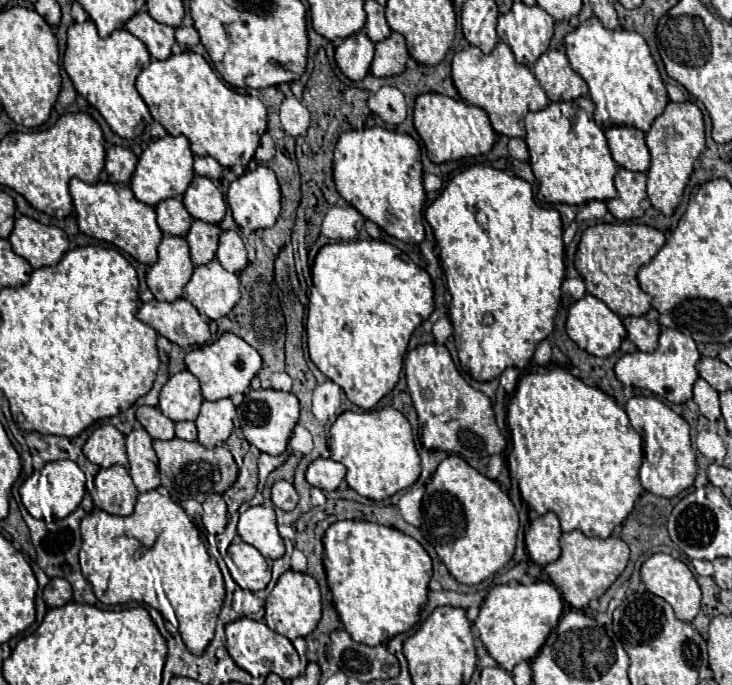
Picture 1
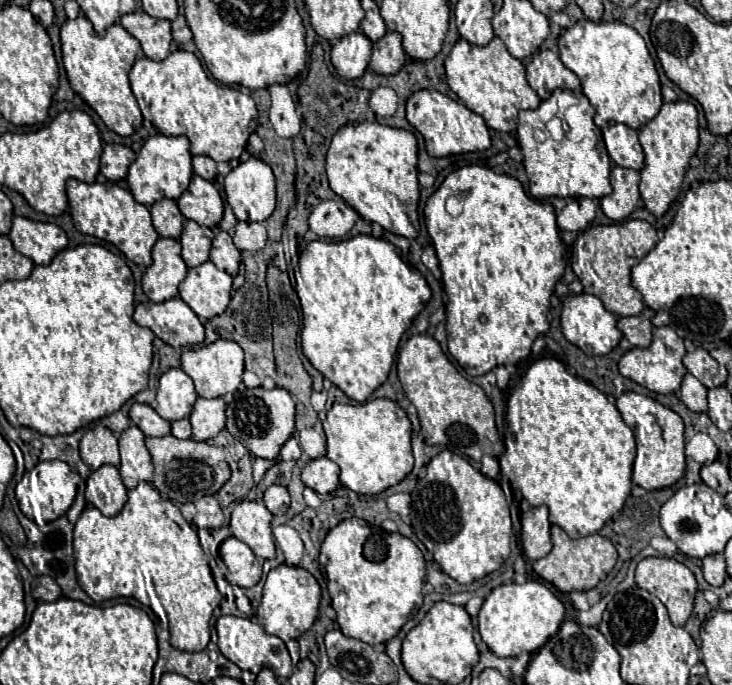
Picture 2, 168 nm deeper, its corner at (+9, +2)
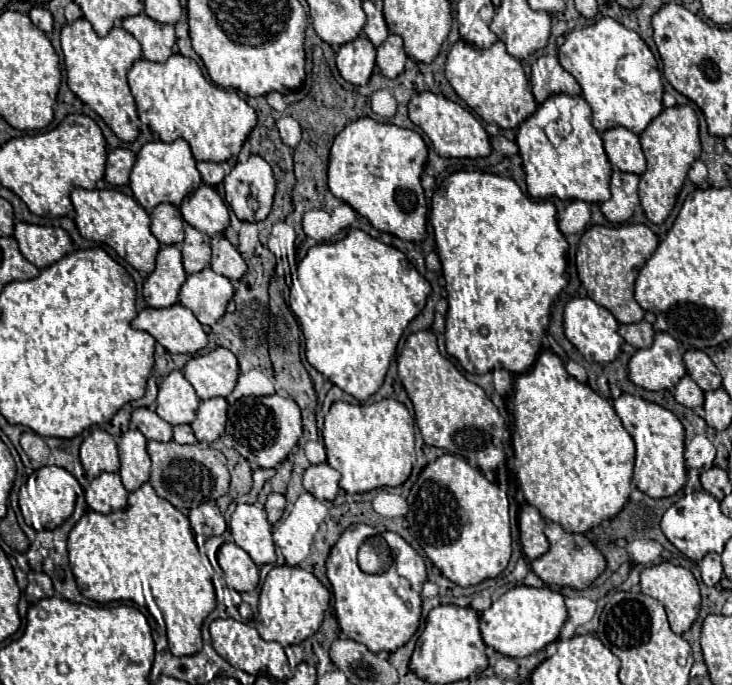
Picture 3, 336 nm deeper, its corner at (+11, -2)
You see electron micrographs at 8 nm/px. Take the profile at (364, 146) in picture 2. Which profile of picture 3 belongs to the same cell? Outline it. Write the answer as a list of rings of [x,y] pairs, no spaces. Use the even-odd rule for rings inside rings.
[[[359,118],[345,126],[333,142],[329,158],[329,190],[347,202],[357,214],[365,216],[373,228],[399,236],[405,242],[423,242],[427,238],[427,202],[421,188],[421,172],[427,162],[427,144],[409,128],[383,124],[373,118]]]

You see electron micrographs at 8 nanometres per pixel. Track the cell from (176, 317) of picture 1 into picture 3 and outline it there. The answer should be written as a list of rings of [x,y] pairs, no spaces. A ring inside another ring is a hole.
[[[183,304],[161,310],[143,308],[131,326],[149,332],[171,354],[195,354],[207,346],[207,334],[201,322]]]

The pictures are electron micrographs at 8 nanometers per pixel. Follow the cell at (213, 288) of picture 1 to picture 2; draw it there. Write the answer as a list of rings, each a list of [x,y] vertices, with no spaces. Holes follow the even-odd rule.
[[[207,260],[201,266],[189,268],[185,280],[179,284],[179,296],[199,318],[209,320],[227,310],[231,286],[233,278]]]

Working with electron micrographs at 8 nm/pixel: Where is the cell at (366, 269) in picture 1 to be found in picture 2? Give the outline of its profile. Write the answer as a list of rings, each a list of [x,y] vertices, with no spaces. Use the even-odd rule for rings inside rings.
[[[367,234],[353,236],[349,240],[313,240],[303,252],[289,244],[294,250],[291,265],[299,266],[301,277],[295,290],[303,310],[301,328],[301,348],[305,358],[319,370],[327,380],[331,380],[339,390],[343,390],[351,400],[365,402],[389,376],[395,362],[397,346],[403,332],[411,326],[415,316],[427,306],[431,298],[431,288],[425,278],[413,266],[407,266],[393,244]]]

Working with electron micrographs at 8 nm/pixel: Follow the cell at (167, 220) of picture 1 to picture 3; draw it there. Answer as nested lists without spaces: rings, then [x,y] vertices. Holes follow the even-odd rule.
[[[159,204],[151,212],[151,232],[163,246],[179,246],[183,242],[183,216],[173,204]]]

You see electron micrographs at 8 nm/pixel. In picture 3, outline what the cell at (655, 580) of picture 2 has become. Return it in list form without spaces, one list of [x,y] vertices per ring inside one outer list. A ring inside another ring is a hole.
[[[661,562],[657,566],[645,568],[641,572],[641,592],[645,596],[657,598],[665,606],[667,616],[669,616],[669,624],[671,624],[671,630],[675,634],[687,632],[693,626],[693,622],[697,620],[697,614],[699,614],[699,608],[701,608],[699,584],[697,584],[695,576],[687,568],[675,566],[671,562]]]

